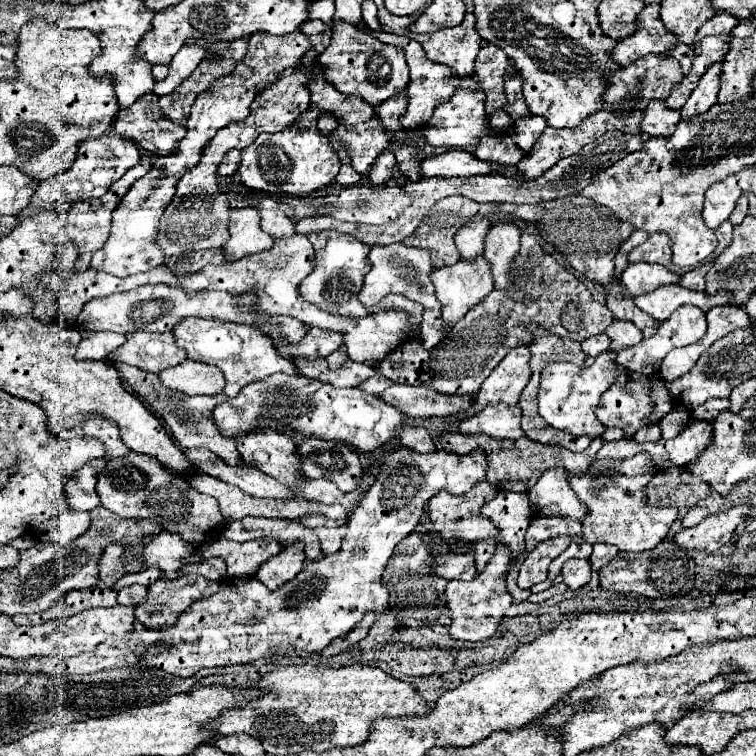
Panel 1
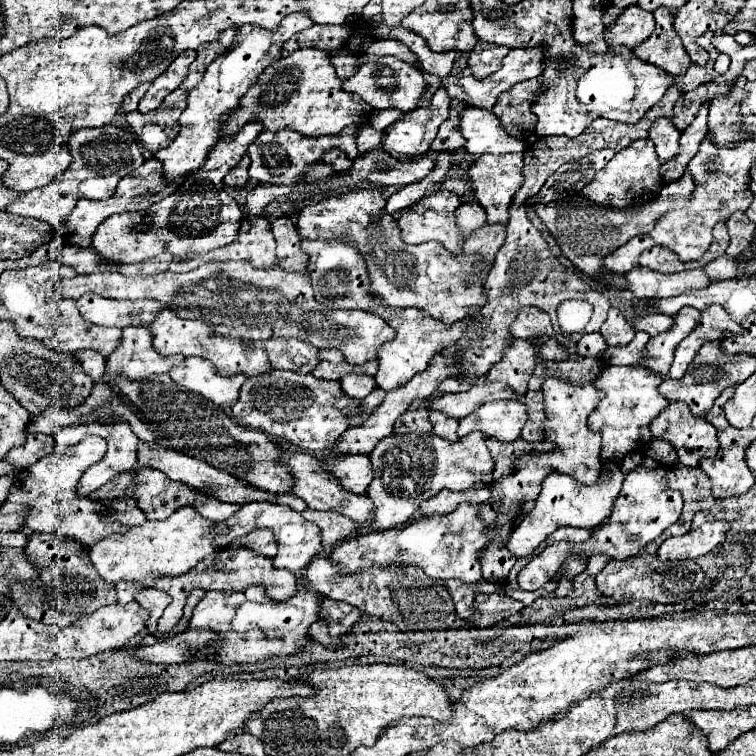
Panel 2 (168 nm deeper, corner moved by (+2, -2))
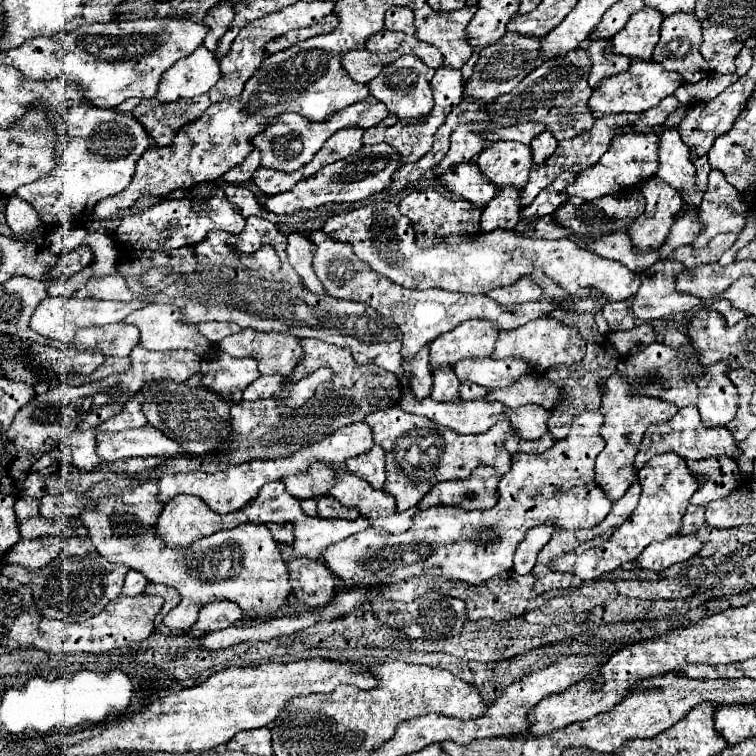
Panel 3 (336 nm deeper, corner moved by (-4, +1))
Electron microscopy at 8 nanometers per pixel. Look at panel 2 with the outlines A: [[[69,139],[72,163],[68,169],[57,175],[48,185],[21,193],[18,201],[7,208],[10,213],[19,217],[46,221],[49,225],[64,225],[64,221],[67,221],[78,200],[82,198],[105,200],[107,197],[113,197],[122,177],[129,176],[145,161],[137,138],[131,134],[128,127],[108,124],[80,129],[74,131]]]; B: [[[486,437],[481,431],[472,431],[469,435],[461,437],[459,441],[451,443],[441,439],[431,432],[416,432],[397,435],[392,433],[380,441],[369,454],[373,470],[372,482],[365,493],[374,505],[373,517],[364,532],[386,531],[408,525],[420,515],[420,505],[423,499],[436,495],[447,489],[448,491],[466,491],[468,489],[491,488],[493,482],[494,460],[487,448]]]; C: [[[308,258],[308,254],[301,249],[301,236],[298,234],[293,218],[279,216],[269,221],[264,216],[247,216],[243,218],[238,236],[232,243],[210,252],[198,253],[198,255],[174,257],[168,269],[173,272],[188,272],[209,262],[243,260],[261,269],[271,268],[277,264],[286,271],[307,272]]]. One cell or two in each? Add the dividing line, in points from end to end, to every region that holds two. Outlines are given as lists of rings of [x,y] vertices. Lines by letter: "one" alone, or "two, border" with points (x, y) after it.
A: one
B: one
C: two, border (270, 221), (271, 233), (276, 242), (274, 254), (277, 263)

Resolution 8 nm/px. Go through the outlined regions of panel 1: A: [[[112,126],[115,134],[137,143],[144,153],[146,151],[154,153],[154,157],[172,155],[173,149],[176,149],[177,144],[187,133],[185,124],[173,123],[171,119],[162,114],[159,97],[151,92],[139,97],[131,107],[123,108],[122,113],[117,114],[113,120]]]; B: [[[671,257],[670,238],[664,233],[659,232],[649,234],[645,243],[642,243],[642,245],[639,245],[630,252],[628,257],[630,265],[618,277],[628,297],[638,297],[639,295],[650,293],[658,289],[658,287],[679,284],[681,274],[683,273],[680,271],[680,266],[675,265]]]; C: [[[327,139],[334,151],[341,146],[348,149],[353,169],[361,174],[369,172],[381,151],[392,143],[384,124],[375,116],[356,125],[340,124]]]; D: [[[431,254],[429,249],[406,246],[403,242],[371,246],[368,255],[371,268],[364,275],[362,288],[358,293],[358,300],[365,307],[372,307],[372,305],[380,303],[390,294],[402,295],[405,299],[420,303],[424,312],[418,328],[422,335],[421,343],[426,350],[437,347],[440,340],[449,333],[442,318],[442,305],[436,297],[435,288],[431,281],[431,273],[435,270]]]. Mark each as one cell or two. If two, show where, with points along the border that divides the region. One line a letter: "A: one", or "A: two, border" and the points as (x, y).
A: one
B: two, border (630, 262), (644, 261), (662, 264), (680, 274)
C: one
D: one

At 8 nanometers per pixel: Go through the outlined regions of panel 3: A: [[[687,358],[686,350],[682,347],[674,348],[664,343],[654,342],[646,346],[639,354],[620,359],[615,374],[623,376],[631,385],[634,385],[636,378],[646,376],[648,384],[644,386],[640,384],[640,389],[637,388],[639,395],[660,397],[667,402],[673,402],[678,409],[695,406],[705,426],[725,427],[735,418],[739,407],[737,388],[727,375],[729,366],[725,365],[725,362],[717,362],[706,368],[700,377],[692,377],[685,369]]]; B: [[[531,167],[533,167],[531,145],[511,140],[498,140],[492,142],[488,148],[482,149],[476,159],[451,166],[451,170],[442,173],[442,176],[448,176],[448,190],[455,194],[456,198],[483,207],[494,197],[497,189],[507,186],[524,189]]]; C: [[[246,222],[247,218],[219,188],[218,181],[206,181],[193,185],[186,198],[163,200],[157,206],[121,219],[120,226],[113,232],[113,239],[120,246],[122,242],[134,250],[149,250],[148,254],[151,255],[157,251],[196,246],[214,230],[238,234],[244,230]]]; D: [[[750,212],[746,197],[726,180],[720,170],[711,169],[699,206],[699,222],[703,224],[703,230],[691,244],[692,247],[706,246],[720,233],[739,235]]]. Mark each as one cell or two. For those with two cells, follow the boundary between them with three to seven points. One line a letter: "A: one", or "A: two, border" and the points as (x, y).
A: one
B: two, border (475, 159), (483, 175), (497, 188)
C: one
D: one

